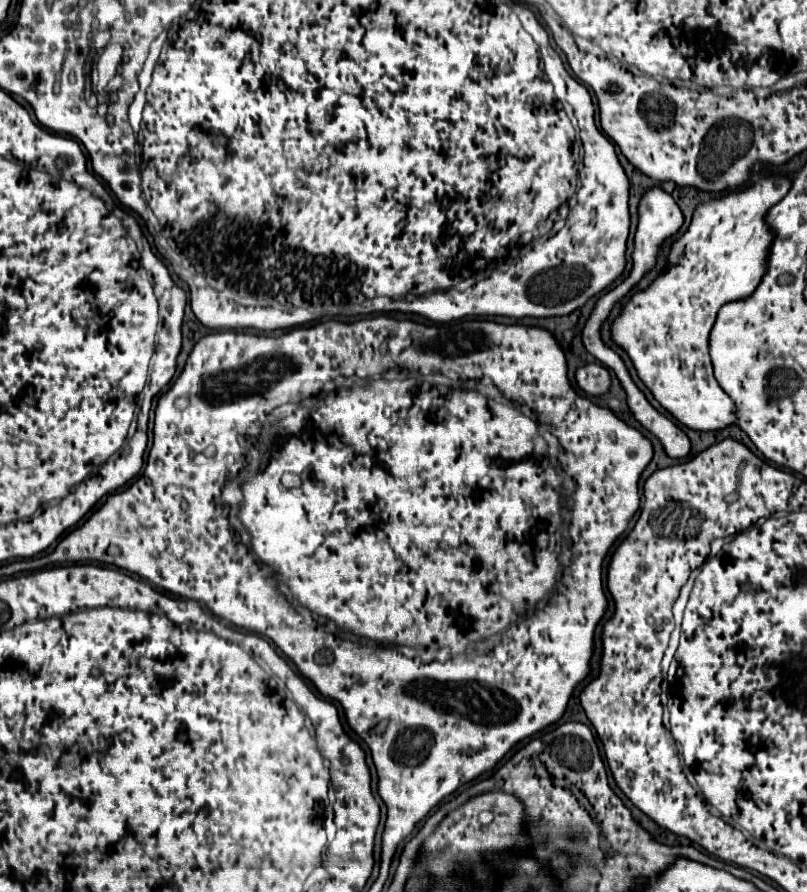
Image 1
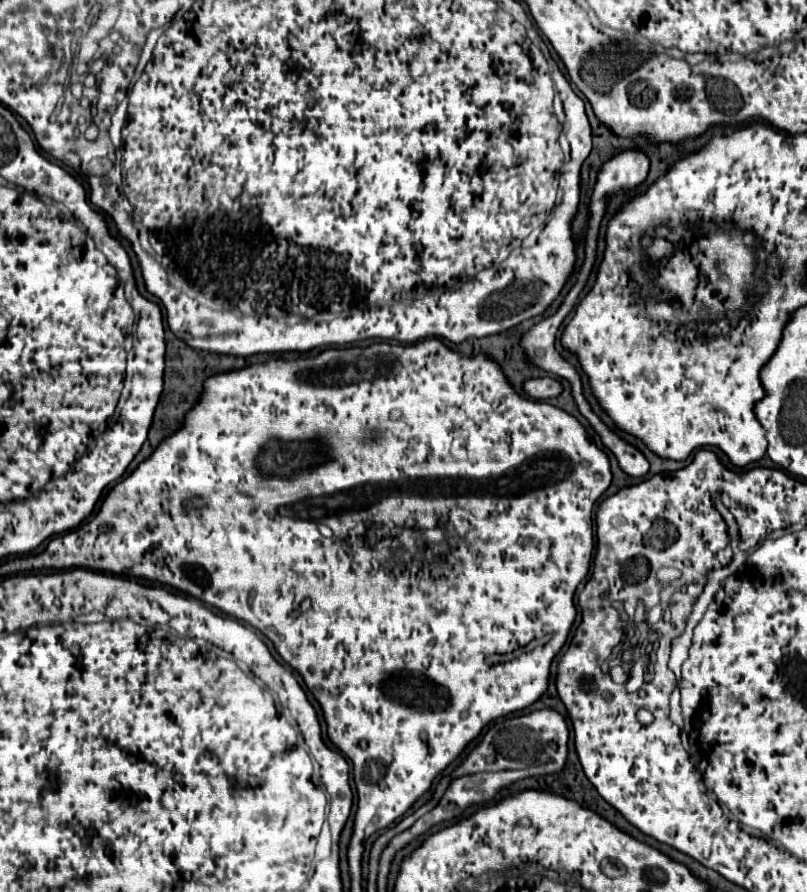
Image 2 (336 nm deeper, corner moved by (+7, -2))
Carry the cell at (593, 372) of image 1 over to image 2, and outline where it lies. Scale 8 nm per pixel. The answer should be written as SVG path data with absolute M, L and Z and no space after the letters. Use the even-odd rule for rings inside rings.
M536 378L536 380L526 380L524 382L524 390L538 400L546 400L546 398L556 398L562 394L562 384L554 378Z

